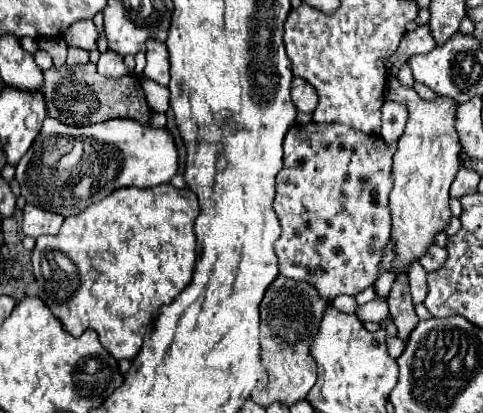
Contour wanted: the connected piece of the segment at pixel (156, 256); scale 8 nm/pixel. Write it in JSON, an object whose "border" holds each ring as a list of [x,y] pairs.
{"border":[[[161,184],[161,186],[155,186],[155,188],[119,188],[119,190],[115,190],[113,194],[103,198],[101,202],[95,202],[95,204],[87,206],[77,216],[65,218],[59,234],[37,238],[37,246],[33,250],[33,274],[35,274],[37,284],[39,284],[41,300],[53,310],[53,314],[63,322],[65,330],[71,336],[81,336],[83,330],[93,328],[99,334],[101,344],[109,350],[109,354],[113,358],[117,358],[117,360],[123,360],[123,358],[133,360],[137,356],[137,352],[141,350],[141,344],[143,344],[143,338],[145,338],[145,332],[147,332],[145,326],[149,326],[155,320],[155,316],[157,316],[157,312],[159,312],[159,308],[163,304],[169,304],[185,288],[185,284],[189,282],[189,278],[193,274],[193,268],[195,268],[193,222],[195,222],[197,214],[199,214],[197,194],[193,194],[193,190],[189,190],[189,188],[179,190],[179,188],[171,186],[171,184]]]}

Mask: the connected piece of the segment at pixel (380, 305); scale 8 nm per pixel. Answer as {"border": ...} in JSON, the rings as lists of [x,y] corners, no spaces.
{"border":[[[377,298],[373,302],[367,302],[367,304],[359,306],[355,314],[363,322],[383,322],[385,318],[389,318],[389,306],[387,306],[385,298]]]}

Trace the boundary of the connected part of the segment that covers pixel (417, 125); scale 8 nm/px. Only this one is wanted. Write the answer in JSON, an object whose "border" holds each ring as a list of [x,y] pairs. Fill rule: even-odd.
{"border":[[[390,79],[385,90],[385,100],[405,102],[409,108],[409,118],[403,136],[397,142],[397,152],[393,158],[393,190],[389,196],[391,202],[391,240],[395,240],[397,258],[393,268],[397,274],[407,270],[407,264],[427,250],[433,244],[433,236],[441,232],[449,220],[449,186],[461,166],[461,144],[455,130],[457,120],[457,102],[449,96],[435,96],[433,100],[423,100],[413,87],[407,88]]]}

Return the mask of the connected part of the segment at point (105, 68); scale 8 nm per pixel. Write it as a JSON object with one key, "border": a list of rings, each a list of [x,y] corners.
{"border":[[[107,50],[107,52],[101,54],[101,58],[99,58],[99,62],[97,62],[97,70],[99,70],[103,76],[131,74],[131,70],[125,68],[123,58],[117,56],[117,52],[113,52],[113,50]]]}

